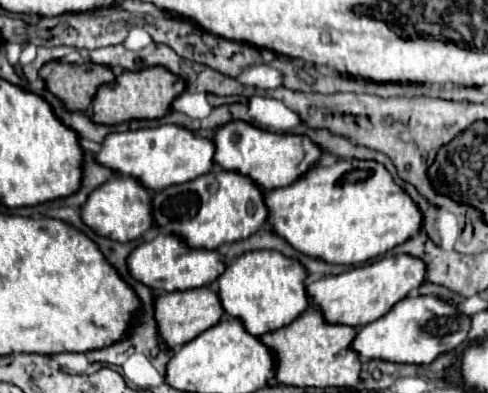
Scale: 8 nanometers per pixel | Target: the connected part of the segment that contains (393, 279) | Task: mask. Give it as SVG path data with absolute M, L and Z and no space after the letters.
M397 254L313 282L307 286L307 294L311 306L323 310L327 322L365 326L385 316L399 300L407 298L411 290L423 286L423 276L427 276L427 268L423 268L423 260L415 260L415 256L407 256L407 254Z

